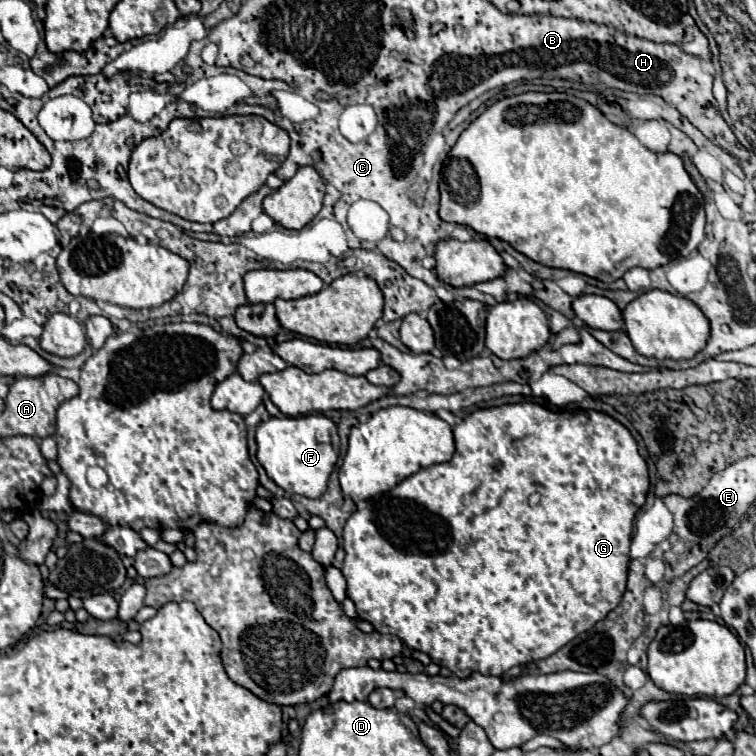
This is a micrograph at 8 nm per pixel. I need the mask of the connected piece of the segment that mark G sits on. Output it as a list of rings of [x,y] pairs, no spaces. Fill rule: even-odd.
[[[536,402],[476,410],[454,426],[454,442],[456,452],[450,462],[436,464],[408,476],[394,490],[370,498],[364,510],[358,510],[348,518],[342,540],[346,550],[342,574],[348,582],[348,598],[356,604],[358,616],[370,622],[374,630],[398,636],[408,648],[428,654],[434,664],[446,666],[458,678],[468,678],[472,672],[504,676],[514,666],[552,656],[618,606],[626,590],[634,518],[646,504],[646,492],[650,488],[648,466],[638,454],[636,440],[628,428],[612,416],[596,410],[554,412]]]

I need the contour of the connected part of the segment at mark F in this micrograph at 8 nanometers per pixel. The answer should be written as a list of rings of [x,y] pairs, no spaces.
[[[324,414],[296,418],[270,418],[256,428],[256,458],[282,490],[306,498],[318,498],[326,492],[328,478],[338,460],[340,438],[336,424]]]

